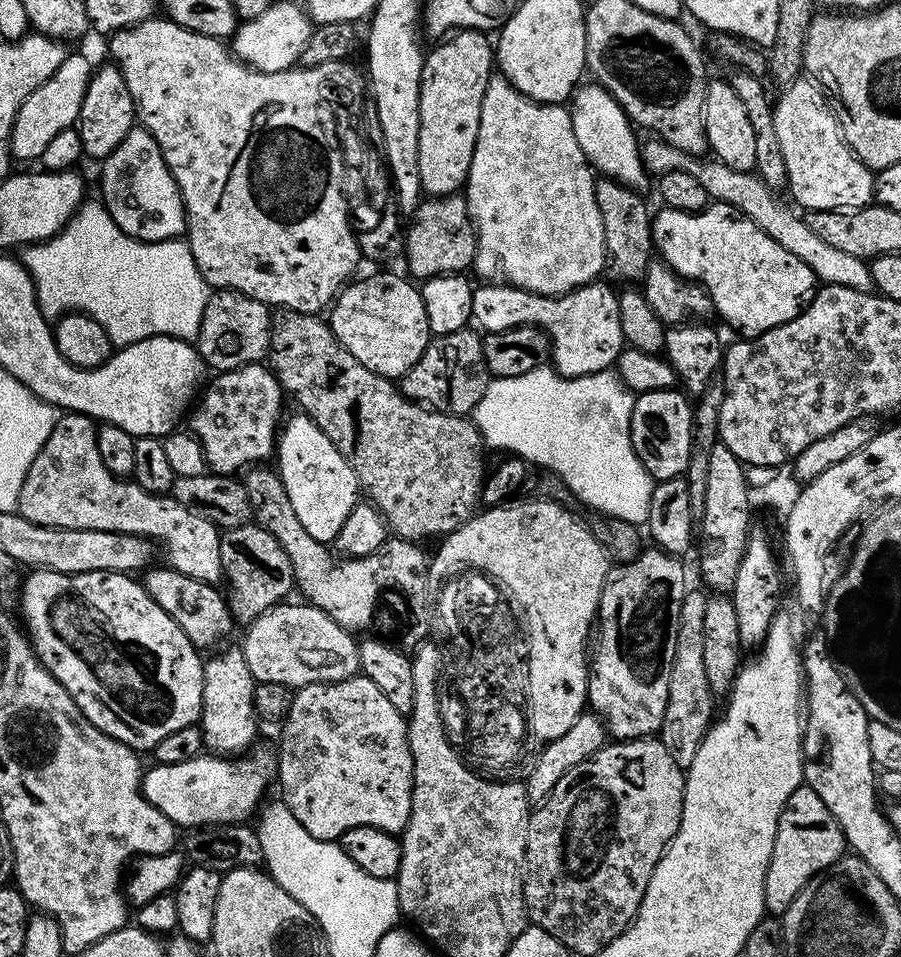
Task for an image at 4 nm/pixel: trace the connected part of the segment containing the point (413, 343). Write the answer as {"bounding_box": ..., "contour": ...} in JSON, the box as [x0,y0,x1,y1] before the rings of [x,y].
{"bounding_box":[330,272,430,378],"contour":[[[376,272],[365,280],[353,279],[335,297],[330,308],[330,327],[337,342],[354,354],[366,370],[374,370],[379,376],[389,378],[406,375],[430,343],[426,308],[422,306],[419,287],[411,279],[401,276]]]}

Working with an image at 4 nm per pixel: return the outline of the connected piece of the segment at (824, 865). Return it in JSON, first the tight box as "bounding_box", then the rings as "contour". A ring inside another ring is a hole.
{"bounding_box":[764,786,846,917],"contour":[[[801,786],[790,794],[790,798],[784,803],[782,814],[778,818],[778,830],[774,834],[774,850],[770,854],[770,862],[764,879],[764,907],[773,917],[783,917],[784,912],[798,898],[803,888],[819,873],[824,872],[835,860],[845,855],[846,843],[843,832],[834,814],[826,810],[826,802],[814,794],[814,790],[807,786]]]}

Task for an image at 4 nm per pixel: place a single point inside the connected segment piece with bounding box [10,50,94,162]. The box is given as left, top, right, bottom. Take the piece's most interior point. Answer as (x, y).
(56, 105)

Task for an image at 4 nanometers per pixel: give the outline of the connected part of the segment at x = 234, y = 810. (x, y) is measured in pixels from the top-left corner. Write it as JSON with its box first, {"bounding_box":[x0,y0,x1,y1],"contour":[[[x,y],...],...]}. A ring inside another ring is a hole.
{"bounding_box":[142,751,274,830],"contour":[[[253,751],[251,754],[253,756],[245,755],[243,758],[245,760],[240,760],[235,764],[235,759],[225,758],[220,754],[201,754],[199,756],[195,756],[194,758],[190,758],[190,762],[178,762],[177,764],[158,764],[153,763],[151,765],[152,769],[145,771],[142,776],[142,791],[144,797],[149,800],[149,802],[155,806],[158,810],[162,810],[162,814],[166,814],[166,818],[171,820],[173,824],[179,826],[184,830],[198,829],[198,828],[207,828],[209,826],[215,826],[217,824],[239,824],[241,822],[247,821],[249,819],[248,815],[251,814],[252,811],[255,810],[256,807],[260,804],[260,799],[264,796],[264,791],[268,788],[268,779],[273,779],[274,776],[274,760],[267,756],[264,752],[256,752]]]}

